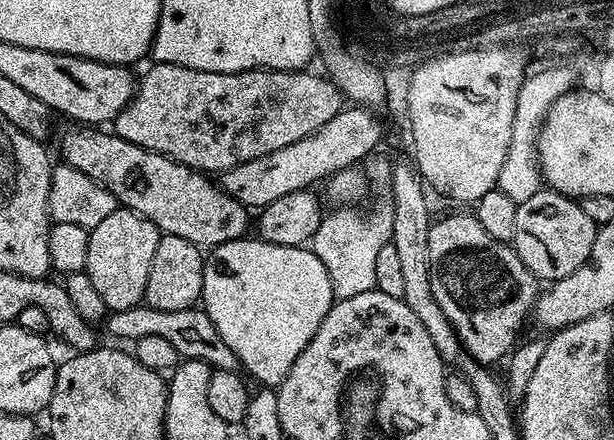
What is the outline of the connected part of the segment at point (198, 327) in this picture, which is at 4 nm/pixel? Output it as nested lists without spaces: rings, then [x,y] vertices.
[[[142,303],[135,307],[110,312],[107,317],[108,325],[110,335],[122,337],[126,343],[138,341],[146,335],[159,335],[159,339],[167,339],[167,343],[171,343],[171,347],[175,347],[178,358],[186,361],[202,361],[207,363],[212,370],[232,369],[237,371],[241,369],[235,351],[231,351],[231,347],[227,347],[227,343],[223,343],[223,335],[219,335],[219,331],[215,331],[215,323],[211,323],[211,319],[201,307],[183,311],[159,311],[155,307]]]

